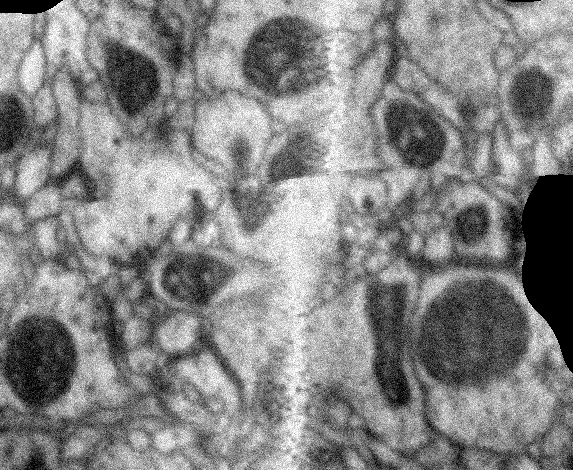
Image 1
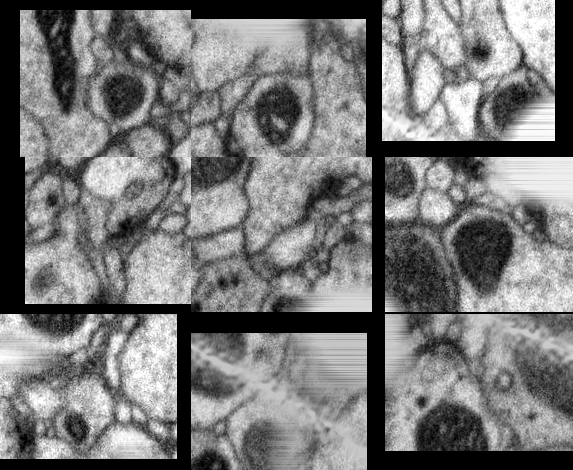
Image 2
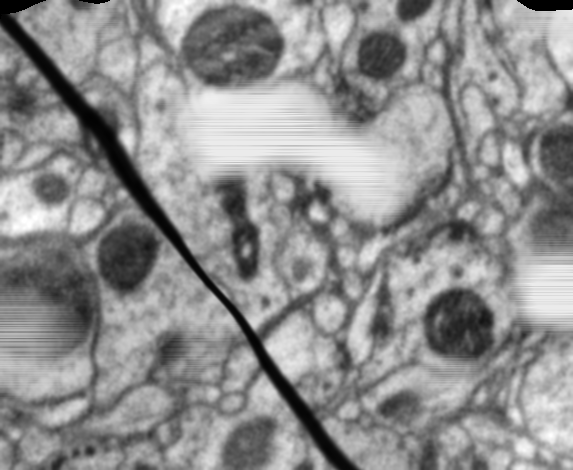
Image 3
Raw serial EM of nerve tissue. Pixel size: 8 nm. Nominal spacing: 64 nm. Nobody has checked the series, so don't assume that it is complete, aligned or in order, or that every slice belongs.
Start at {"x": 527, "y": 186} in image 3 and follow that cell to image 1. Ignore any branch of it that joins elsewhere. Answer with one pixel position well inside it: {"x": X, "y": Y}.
{"x": 33, "y": 169}

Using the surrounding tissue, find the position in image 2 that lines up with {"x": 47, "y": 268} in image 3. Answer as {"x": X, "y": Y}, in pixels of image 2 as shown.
{"x": 400, "y": 259}

